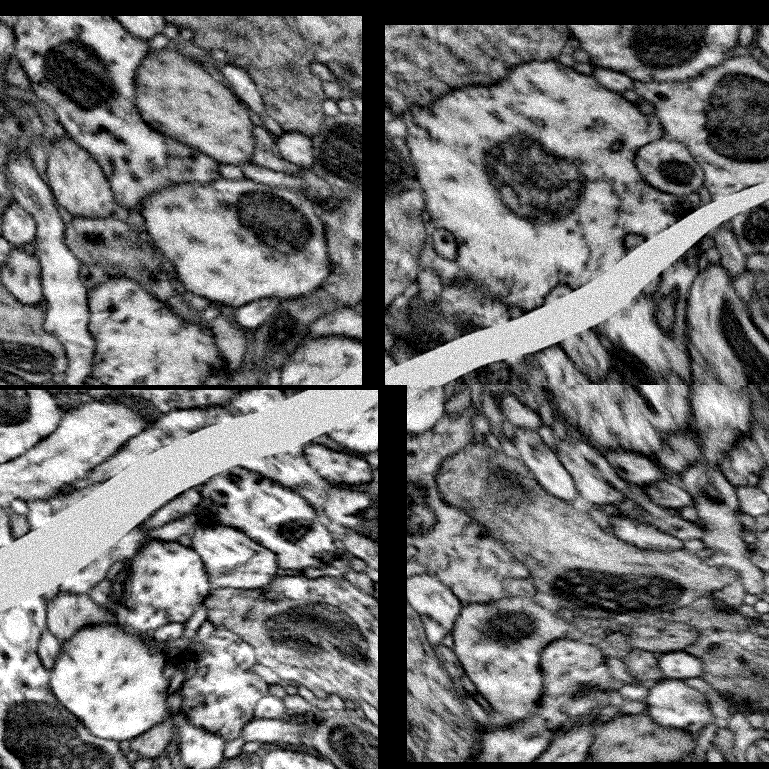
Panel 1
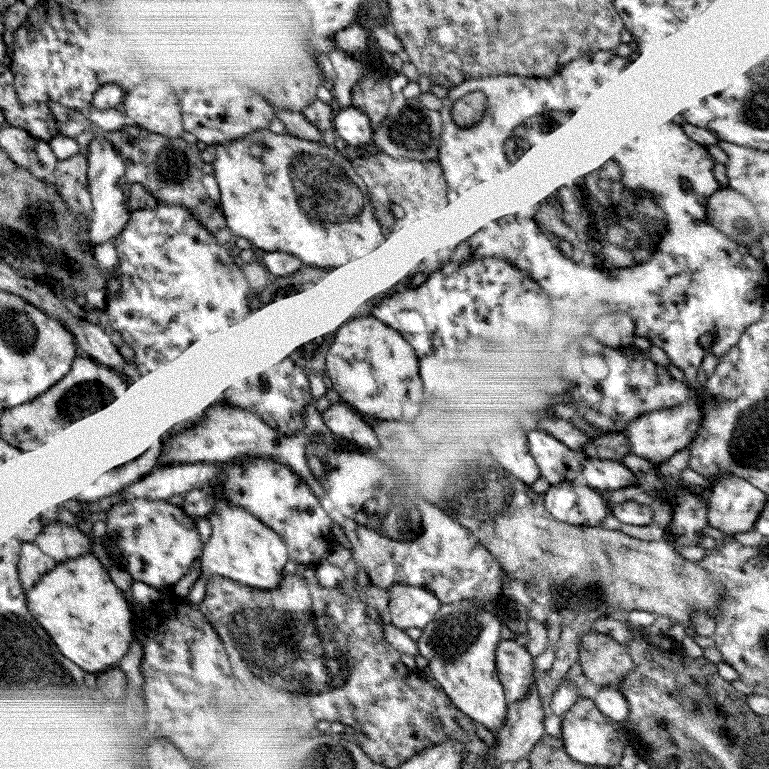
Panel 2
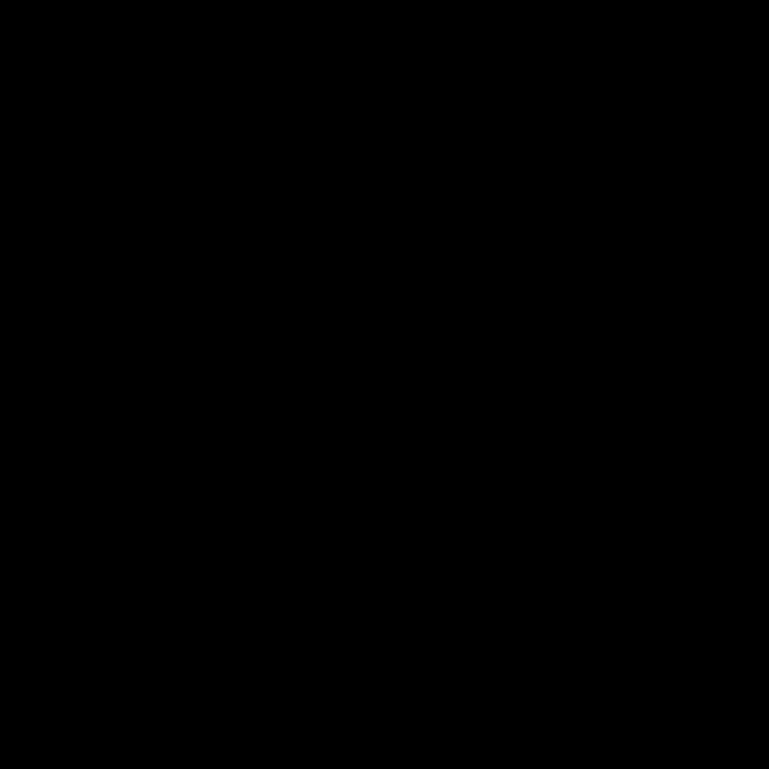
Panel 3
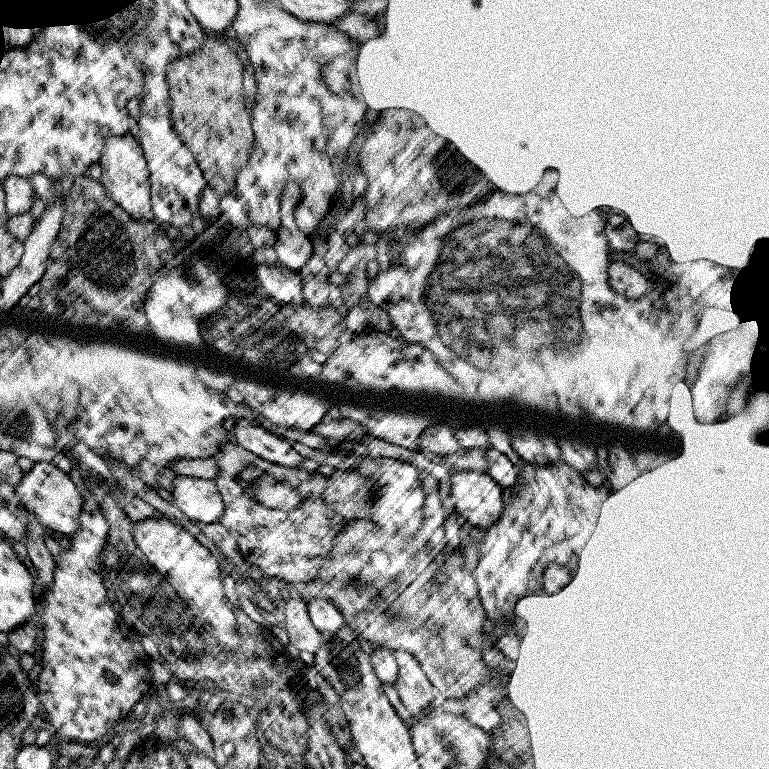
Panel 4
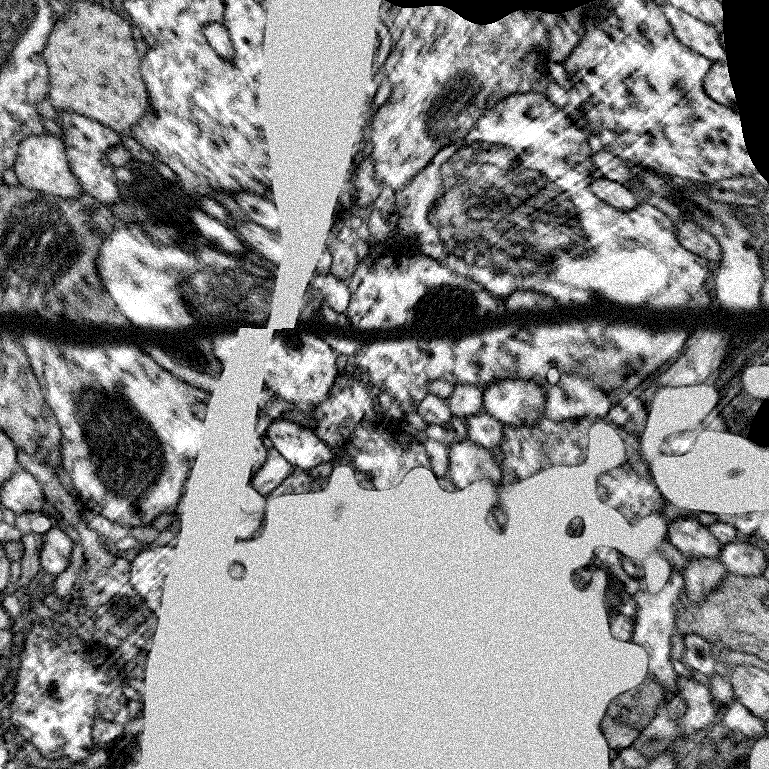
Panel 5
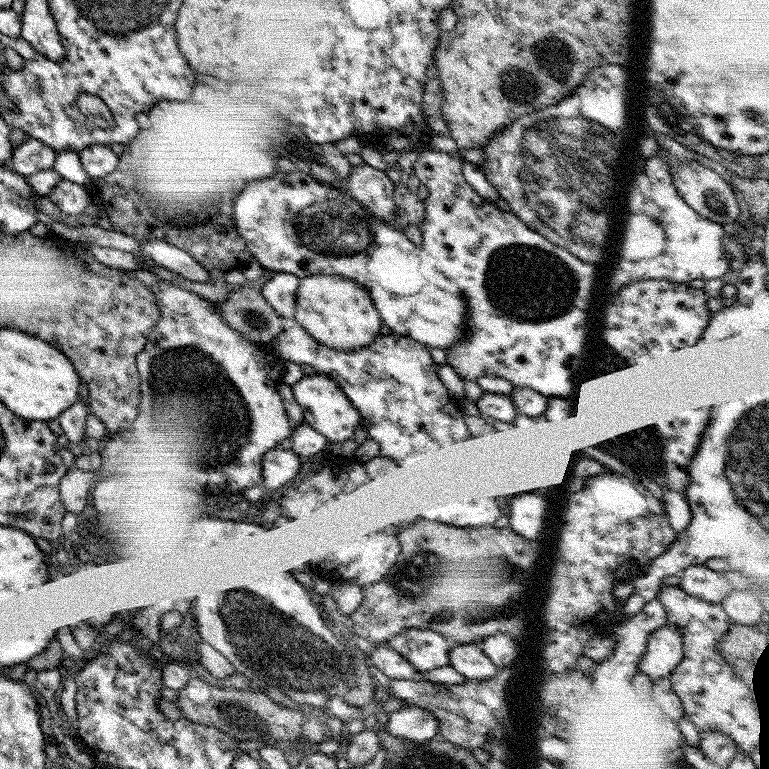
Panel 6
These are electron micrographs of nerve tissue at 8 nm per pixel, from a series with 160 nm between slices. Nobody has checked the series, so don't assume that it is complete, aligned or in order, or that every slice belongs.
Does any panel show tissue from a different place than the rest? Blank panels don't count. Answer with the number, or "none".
none

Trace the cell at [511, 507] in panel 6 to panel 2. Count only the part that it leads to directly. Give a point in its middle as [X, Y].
[574, 502]

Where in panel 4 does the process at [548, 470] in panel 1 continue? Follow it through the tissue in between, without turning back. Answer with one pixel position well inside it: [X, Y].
[438, 438]

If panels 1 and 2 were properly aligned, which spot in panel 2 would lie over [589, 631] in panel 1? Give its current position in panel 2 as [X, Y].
[533, 634]

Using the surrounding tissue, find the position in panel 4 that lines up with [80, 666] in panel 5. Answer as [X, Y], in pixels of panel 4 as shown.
[100, 644]

